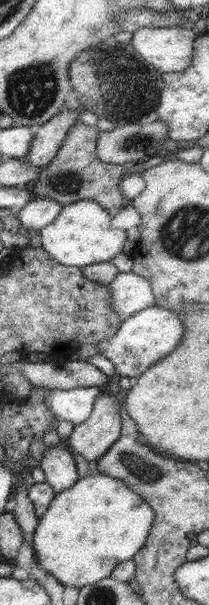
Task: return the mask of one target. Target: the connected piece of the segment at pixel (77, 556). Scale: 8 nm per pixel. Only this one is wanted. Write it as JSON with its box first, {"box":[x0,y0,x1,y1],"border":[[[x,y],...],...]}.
{"box":[31,468,156,589],"border":[[[94,468],[93,472],[94,474],[79,478],[79,483],[73,485],[73,487],[58,492],[55,498],[53,498],[53,501],[49,504],[48,511],[38,519],[37,527],[34,531],[33,545],[31,546],[35,555],[35,560],[39,562],[41,568],[57,578],[63,587],[71,586],[81,589],[82,587],[85,587],[85,585],[91,585],[97,583],[97,581],[105,580],[107,577],[110,577],[111,572],[118,567],[119,563],[133,559],[133,556],[141,551],[142,547],[146,544],[147,537],[150,535],[150,529],[154,525],[156,517],[154,509],[152,509],[151,505],[147,504],[147,501],[143,500],[141,494],[135,493],[135,490],[131,490],[131,488],[123,484],[121,480],[111,477],[106,473],[99,472],[96,468]]]}

